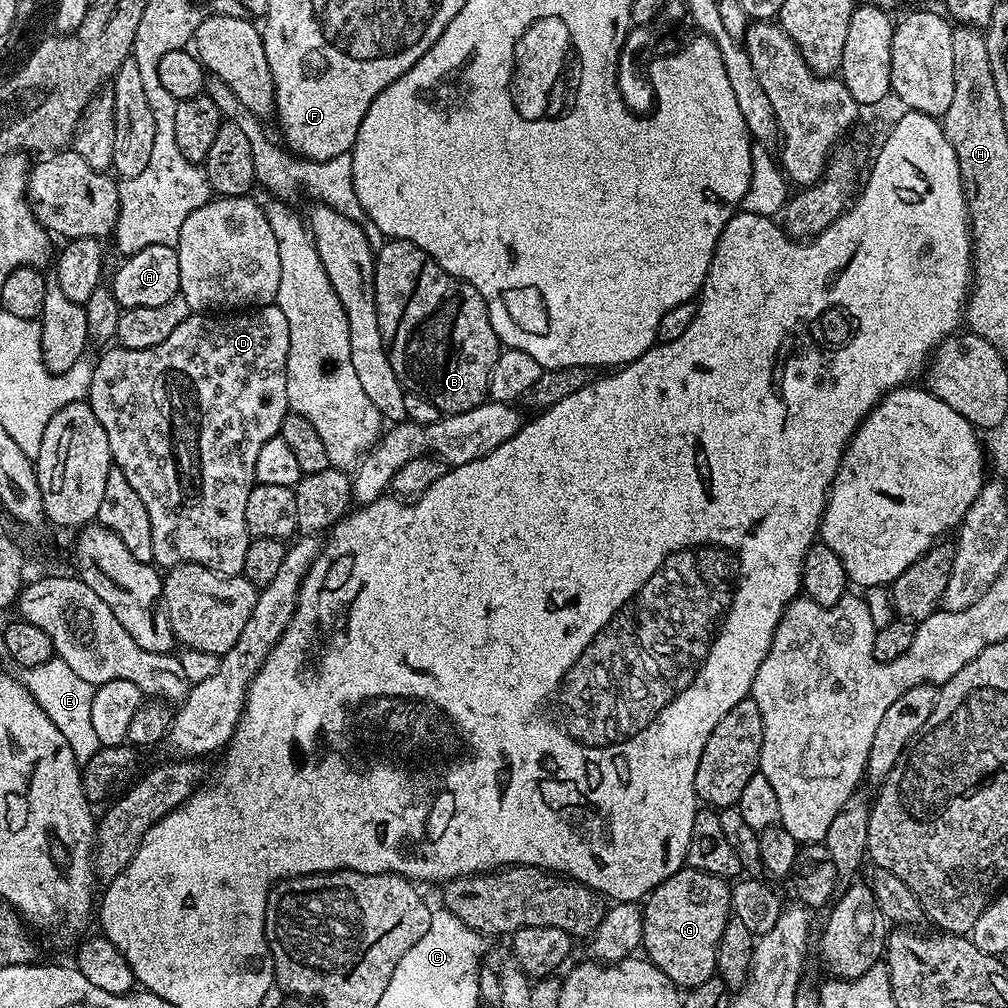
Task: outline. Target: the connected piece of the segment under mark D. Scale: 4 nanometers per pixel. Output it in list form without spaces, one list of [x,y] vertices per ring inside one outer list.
[[[275,304],[244,310],[239,314],[189,314],[186,322],[182,322],[182,326],[178,326],[178,330],[174,330],[174,334],[170,334],[166,342],[158,342],[158,346],[142,350],[112,346],[104,351],[108,350],[109,352],[101,354],[100,361],[95,361],[86,401],[101,422],[102,429],[106,430],[113,465],[120,468],[122,474],[126,474],[126,482],[130,482],[131,488],[138,493],[138,498],[142,498],[146,514],[150,514],[155,563],[164,570],[176,568],[180,564],[201,564],[220,576],[241,575],[250,539],[246,526],[246,498],[250,498],[250,490],[256,483],[254,462],[258,462],[263,444],[280,435],[284,417],[290,411],[286,398],[286,358],[290,354],[290,325],[286,323],[286,314],[282,314],[282,310]]]

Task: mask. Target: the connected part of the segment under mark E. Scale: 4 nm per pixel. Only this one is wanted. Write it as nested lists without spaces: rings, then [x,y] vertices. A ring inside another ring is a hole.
[[[53,656],[40,666],[25,668],[20,674],[21,684],[27,689],[35,701],[42,706],[47,717],[54,722],[54,726],[62,731],[74,750],[75,758],[81,764],[89,761],[90,758],[100,749],[98,734],[91,725],[91,703],[95,685],[83,681],[60,657]]]

